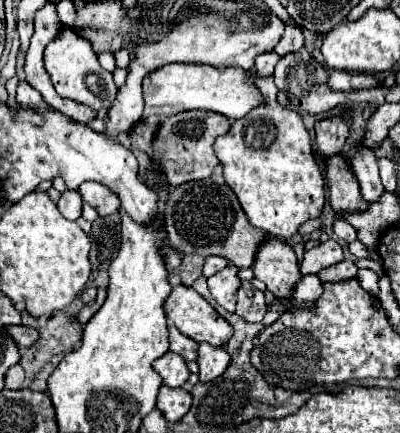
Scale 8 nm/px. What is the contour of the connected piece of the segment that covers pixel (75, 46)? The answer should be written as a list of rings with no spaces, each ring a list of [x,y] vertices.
[[[64,26],[62,32],[60,32],[60,36],[46,46],[46,50],[44,50],[44,68],[50,74],[50,80],[52,80],[52,84],[56,88],[56,92],[60,96],[64,96],[64,98],[82,102],[82,104],[94,108],[96,112],[108,110],[110,104],[114,102],[118,86],[114,84],[112,74],[106,72],[98,64],[98,58],[94,54],[90,42],[84,40],[84,38],[80,38],[68,26]]]

